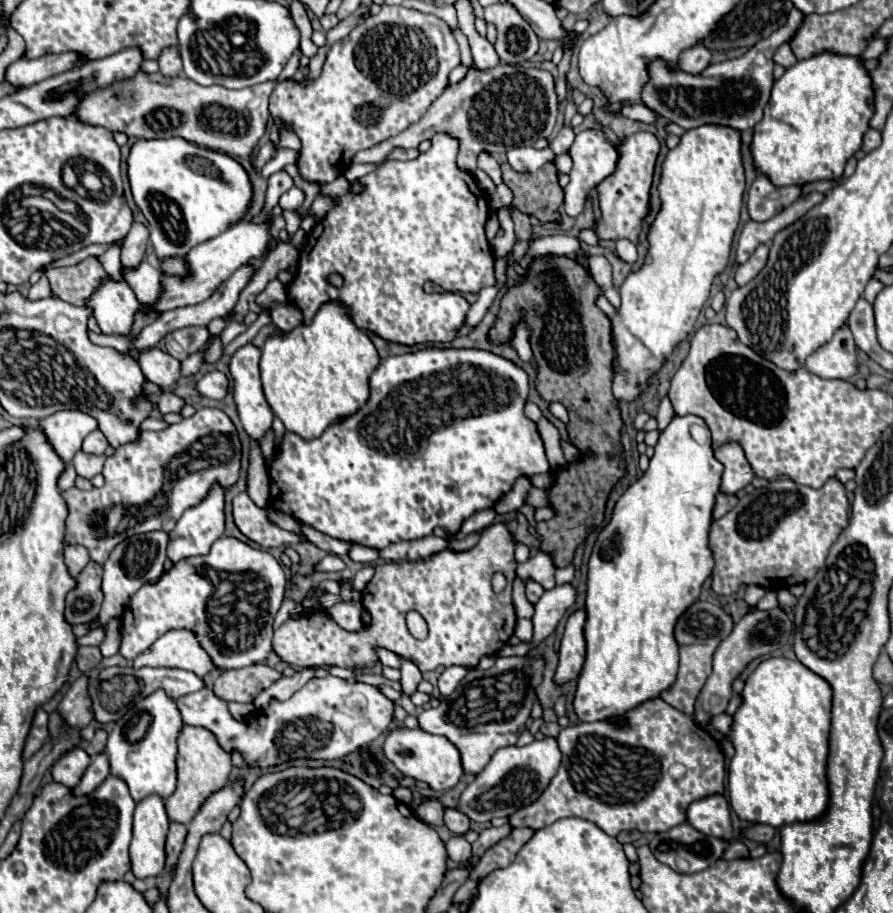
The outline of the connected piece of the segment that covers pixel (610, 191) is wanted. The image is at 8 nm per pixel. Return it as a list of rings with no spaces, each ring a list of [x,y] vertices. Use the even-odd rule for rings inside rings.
[[[634,133],[620,139],[620,143],[616,143],[616,151],[616,171],[596,185],[600,201],[600,219],[596,221],[596,235],[604,241],[628,239],[638,245],[642,221],[650,213],[650,187],[654,179],[654,165],[660,153],[660,141],[652,133]]]

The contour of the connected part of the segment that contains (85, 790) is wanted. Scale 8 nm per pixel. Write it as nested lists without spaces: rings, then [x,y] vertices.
[[[100,753],[92,759],[90,767],[86,769],[86,773],[82,775],[80,783],[72,789],[72,795],[74,797],[80,797],[80,795],[90,795],[106,777],[110,775],[110,763],[108,763],[108,757],[106,753]]]

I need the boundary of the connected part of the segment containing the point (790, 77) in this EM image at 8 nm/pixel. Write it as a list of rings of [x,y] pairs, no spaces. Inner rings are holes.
[[[822,53],[804,61],[798,61],[794,67],[774,81],[772,97],[764,109],[762,121],[754,127],[750,153],[754,159],[754,169],[766,175],[776,187],[786,185],[806,185],[814,181],[840,179],[846,167],[846,161],[860,149],[862,135],[868,131],[868,121],[872,117],[872,89],[868,71],[862,67],[858,57],[842,57],[832,53]]]

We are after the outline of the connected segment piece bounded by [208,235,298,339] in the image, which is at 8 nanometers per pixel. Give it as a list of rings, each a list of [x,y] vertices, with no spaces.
[[[274,235],[274,241],[276,241],[276,247],[270,249],[270,253],[266,255],[264,263],[256,269],[254,277],[248,281],[248,285],[242,289],[232,313],[226,317],[226,319],[214,319],[210,325],[208,325],[208,331],[210,331],[210,339],[212,337],[220,337],[224,327],[230,323],[230,321],[244,321],[246,313],[250,311],[250,305],[256,305],[254,299],[256,295],[272,281],[278,277],[280,271],[288,269],[290,265],[294,265],[298,261],[298,251],[296,247],[292,245],[292,241],[282,241],[278,235]]]

